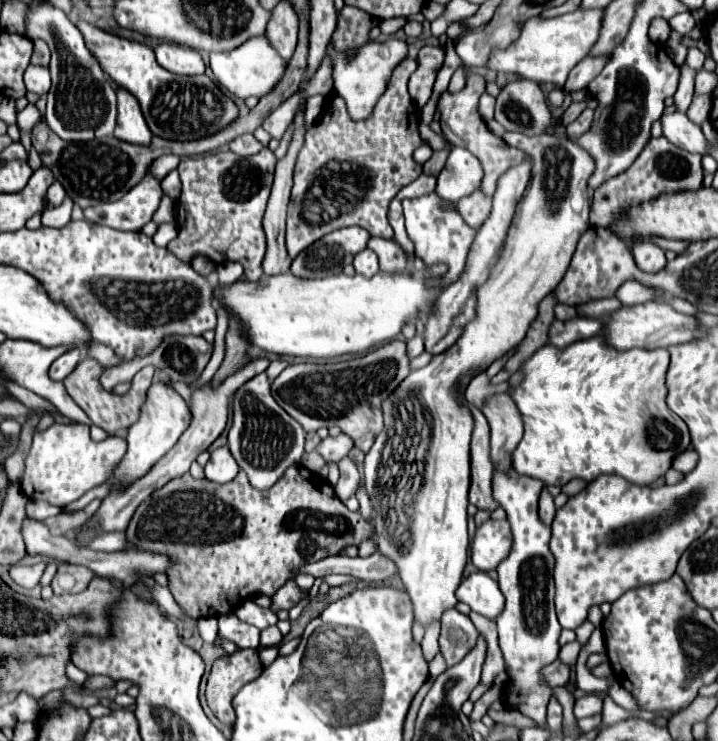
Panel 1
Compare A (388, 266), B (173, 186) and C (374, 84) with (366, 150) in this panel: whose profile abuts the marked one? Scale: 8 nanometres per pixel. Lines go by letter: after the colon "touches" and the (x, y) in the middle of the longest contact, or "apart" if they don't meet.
A: touches (381, 237)
B: apart
C: touches (377, 100)

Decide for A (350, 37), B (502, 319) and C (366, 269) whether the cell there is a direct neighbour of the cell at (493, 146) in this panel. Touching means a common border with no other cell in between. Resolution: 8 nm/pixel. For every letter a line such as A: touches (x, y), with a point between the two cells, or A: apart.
A: apart
B: touches (514, 146)
C: apart

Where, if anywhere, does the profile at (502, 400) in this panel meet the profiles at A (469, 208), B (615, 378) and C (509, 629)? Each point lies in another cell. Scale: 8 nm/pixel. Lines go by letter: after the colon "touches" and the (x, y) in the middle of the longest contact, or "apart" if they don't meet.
A: apart
B: touches (522, 424)
C: touches (502, 469)

